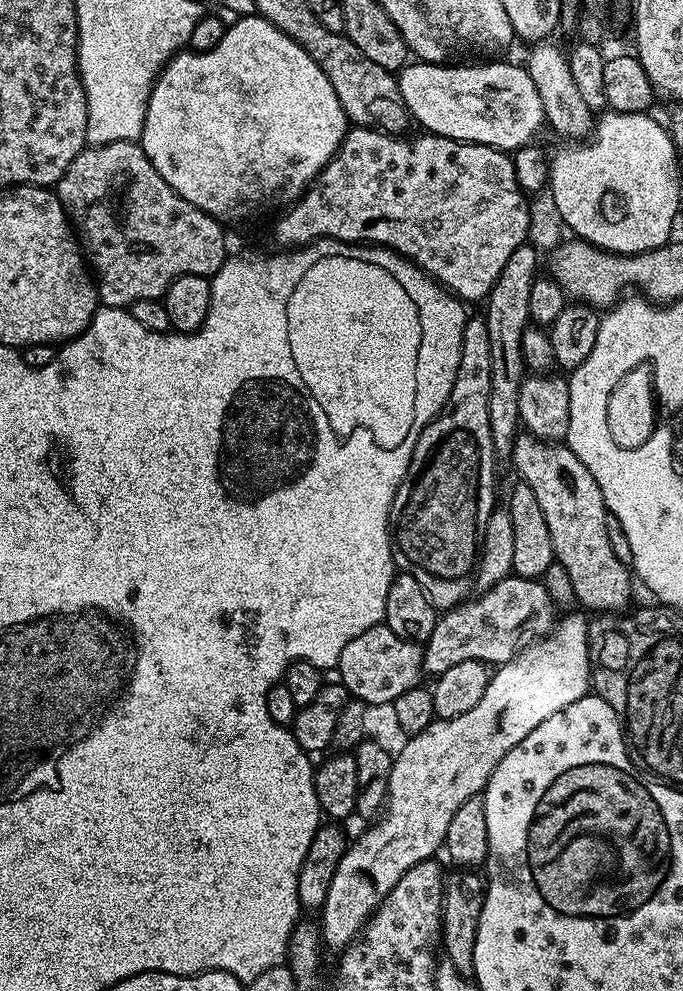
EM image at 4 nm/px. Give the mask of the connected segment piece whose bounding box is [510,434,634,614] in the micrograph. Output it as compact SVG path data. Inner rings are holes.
M531 434L517 436L510 464L516 467L522 483L534 490L538 506L542 506L554 546L555 563L564 567L568 584L581 604L579 607L589 608L584 610L592 614L623 613L629 607L634 576L629 565L614 554L610 538L606 538L606 518L610 513L604 507L602 490L598 490L594 474L582 466L571 448L560 442L539 440Z

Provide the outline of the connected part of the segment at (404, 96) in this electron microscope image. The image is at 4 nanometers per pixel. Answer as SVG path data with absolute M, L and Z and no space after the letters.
M409 62L400 69L398 79L400 81L400 101L408 109L408 115L413 121L421 124L425 133L434 136L445 136L451 140L459 140L461 144L485 144L491 148L499 148L501 152L509 154L517 148L533 143L537 139L536 131L545 127L546 121L542 110L542 98L538 98L538 86L534 86L534 78L530 78L527 67L516 64L492 64L496 62L484 62L488 64L464 64L468 62L445 62L443 64L429 64L427 62Z

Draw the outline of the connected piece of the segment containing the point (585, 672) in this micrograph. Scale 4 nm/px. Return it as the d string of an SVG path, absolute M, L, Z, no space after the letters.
M579 611L569 616L561 615L553 629L543 640L536 640L526 650L522 650L514 659L499 665L489 675L486 694L478 698L478 703L466 714L458 714L458 718L449 720L435 719L422 734L407 737L395 753L388 783L388 799L379 817L380 824L373 823L357 840L351 841L346 854L342 854L342 862L338 862L338 870L330 882L330 894L326 894L326 902L322 909L324 917L318 920L322 940L335 950L343 950L364 931L368 919L376 913L376 908L398 886L398 878L406 874L418 862L433 859L444 847L446 830L450 830L450 818L466 798L474 798L483 793L488 779L494 774L498 762L518 746L535 730L542 726L546 718L554 718L554 714L564 712L566 706L578 702L578 698L589 695L592 683L592 663L588 653L588 621L587 615Z

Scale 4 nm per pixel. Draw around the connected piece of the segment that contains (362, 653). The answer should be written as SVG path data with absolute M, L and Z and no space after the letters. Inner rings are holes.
M381 622L358 634L358 638L350 638L350 642L346 642L340 655L339 672L339 683L344 685L349 697L363 700L368 706L388 706L398 698L398 694L406 694L406 690L421 683L420 676L425 675L424 649L415 640L398 638L394 630Z

